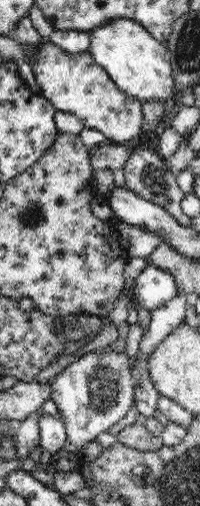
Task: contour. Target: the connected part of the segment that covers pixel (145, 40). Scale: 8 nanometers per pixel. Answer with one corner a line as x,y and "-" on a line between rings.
115,18
90,33
89,51
97,64
104,67
112,81
140,102
160,100
167,102
173,96
173,67
166,43
157,40
141,23
129,18

